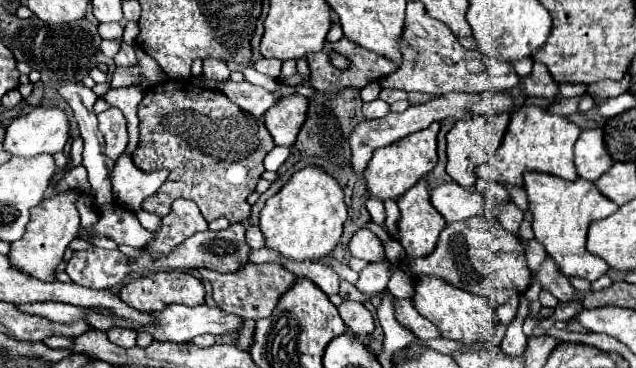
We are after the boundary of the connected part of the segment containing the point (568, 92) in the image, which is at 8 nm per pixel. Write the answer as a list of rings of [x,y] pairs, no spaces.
[[[563,83],[559,84],[559,95],[562,98],[572,98],[582,95],[587,90],[587,86],[583,84]]]

